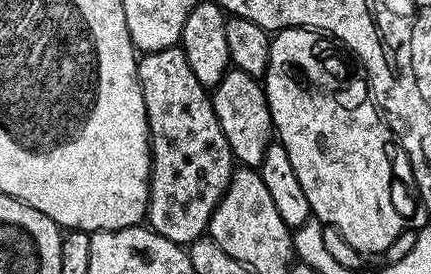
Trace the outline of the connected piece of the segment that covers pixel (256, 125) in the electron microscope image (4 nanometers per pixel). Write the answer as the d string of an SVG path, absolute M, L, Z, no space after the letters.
M230 68L220 83L212 86L211 96L213 110L219 119L219 127L223 127L223 135L231 147L234 158L242 166L260 167L263 155L275 133L262 82L243 71Z

